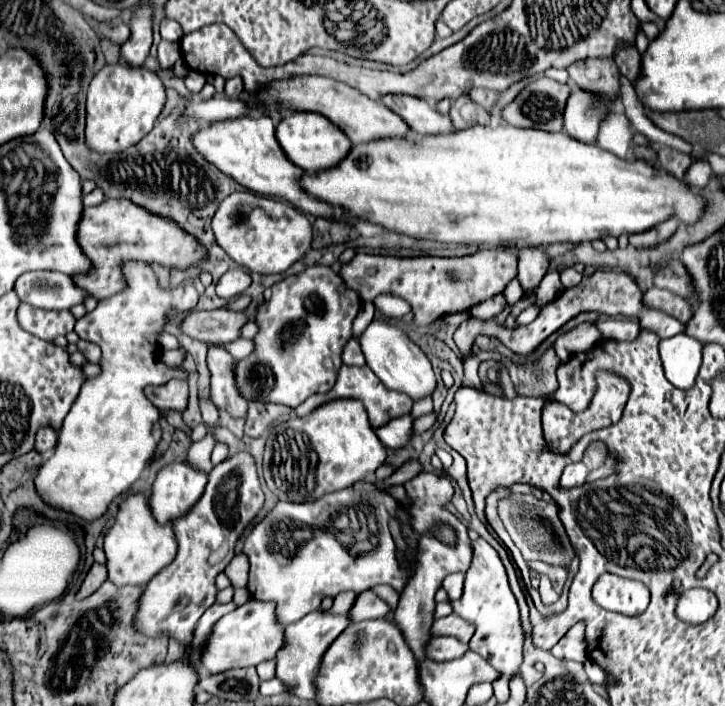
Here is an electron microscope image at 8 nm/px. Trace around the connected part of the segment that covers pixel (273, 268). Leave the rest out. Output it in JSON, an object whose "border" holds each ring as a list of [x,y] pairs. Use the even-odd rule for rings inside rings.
{"border":[[[237,191],[223,199],[215,211],[211,229],[219,247],[237,265],[263,275],[287,271],[311,247],[311,223],[303,213],[279,199],[261,197],[251,191]]]}

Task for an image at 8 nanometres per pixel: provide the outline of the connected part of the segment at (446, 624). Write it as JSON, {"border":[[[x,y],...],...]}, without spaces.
{"border":[[[451,613],[447,617],[441,617],[433,623],[433,629],[431,629],[433,635],[451,635],[451,637],[457,637],[459,641],[463,643],[469,643],[469,639],[473,637],[475,633],[475,627],[471,623],[467,623],[465,619],[461,619],[459,615]]]}

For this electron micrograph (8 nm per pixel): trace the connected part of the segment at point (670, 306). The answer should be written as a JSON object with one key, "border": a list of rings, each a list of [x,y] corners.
{"border":[[[657,287],[647,289],[645,303],[647,303],[647,307],[657,307],[661,311],[665,309],[669,315],[677,317],[681,323],[687,323],[693,317],[693,305],[667,289],[657,289]]]}

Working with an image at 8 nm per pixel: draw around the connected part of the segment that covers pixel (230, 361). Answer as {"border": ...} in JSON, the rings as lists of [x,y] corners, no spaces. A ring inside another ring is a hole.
{"border":[[[211,345],[207,365],[211,371],[211,401],[227,409],[233,417],[247,415],[247,401],[235,383],[235,359],[221,345]]]}

